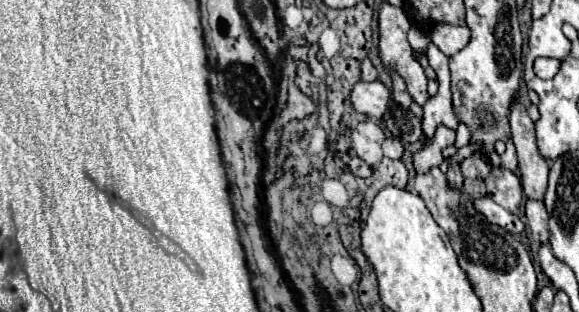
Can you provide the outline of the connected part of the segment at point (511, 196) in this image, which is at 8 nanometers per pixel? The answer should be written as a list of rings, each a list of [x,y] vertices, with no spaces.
[[[492,168],[490,176],[484,180],[488,188],[488,196],[498,202],[502,208],[510,210],[512,214],[520,212],[522,204],[522,184],[520,180],[506,168]]]

